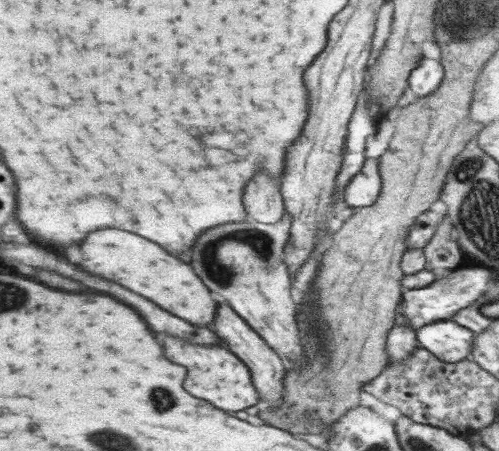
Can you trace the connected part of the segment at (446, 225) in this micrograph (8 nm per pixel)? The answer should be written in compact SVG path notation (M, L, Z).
M445 215L437 223L436 233L425 248L421 249L424 256L424 270L430 271L437 278L446 276L451 270L456 269L462 263L462 253L454 242L453 228Z

